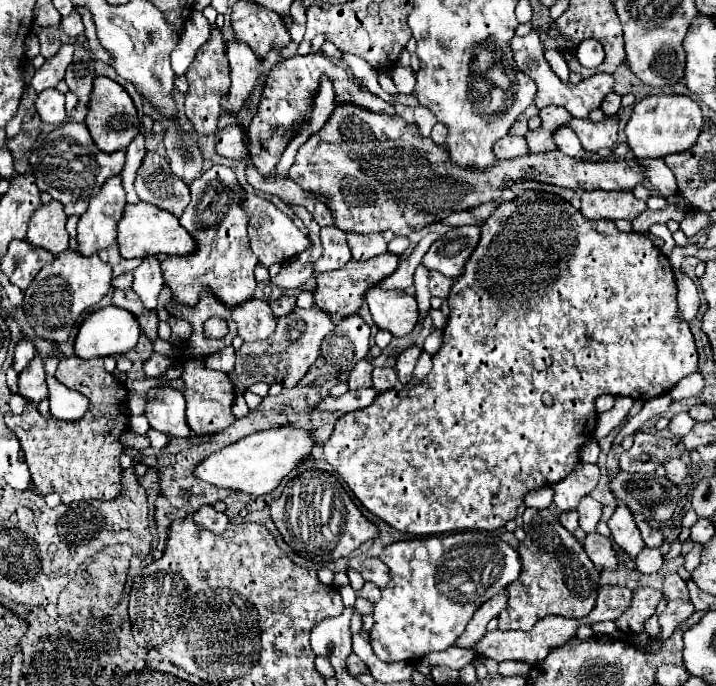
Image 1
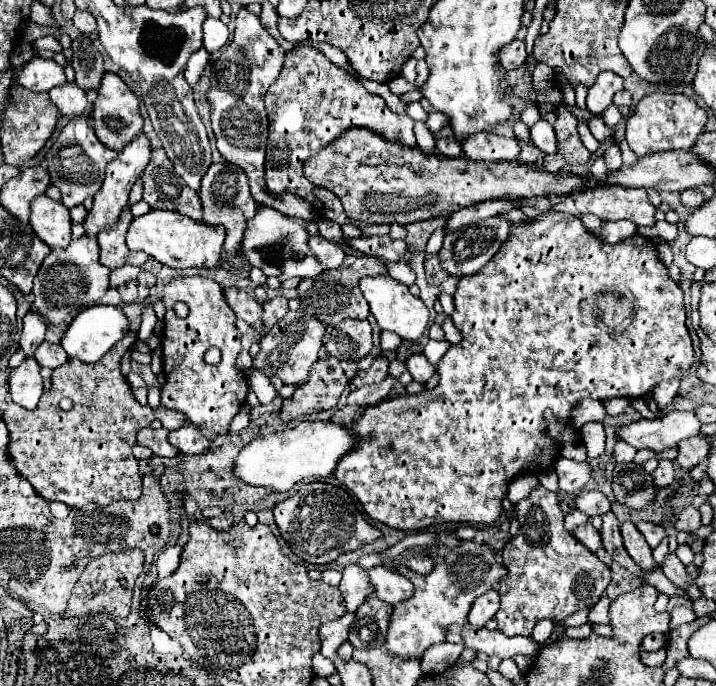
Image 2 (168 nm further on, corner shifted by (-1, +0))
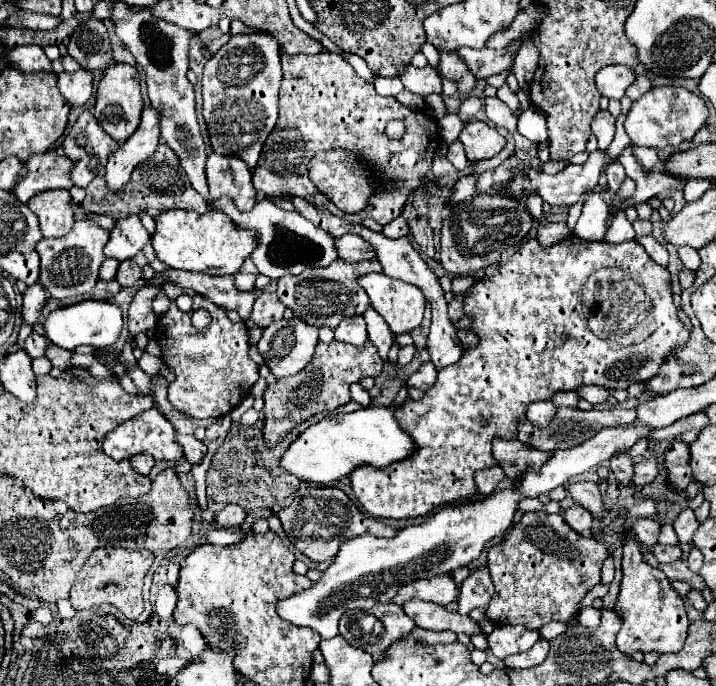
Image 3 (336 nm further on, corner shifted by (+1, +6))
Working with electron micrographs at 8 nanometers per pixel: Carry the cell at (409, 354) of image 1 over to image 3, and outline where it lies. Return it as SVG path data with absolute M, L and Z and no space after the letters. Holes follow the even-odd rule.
M423 363L409 379L407 379L407 385L409 387L419 387L423 391L427 391L433 383L435 383L435 377L437 377L437 369L433 363Z

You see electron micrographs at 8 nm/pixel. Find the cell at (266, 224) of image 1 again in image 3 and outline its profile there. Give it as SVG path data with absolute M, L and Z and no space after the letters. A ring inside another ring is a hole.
M343 235L343 237L335 239L335 249L337 249L339 259L345 263L375 259L373 247L365 239L361 239L359 235Z

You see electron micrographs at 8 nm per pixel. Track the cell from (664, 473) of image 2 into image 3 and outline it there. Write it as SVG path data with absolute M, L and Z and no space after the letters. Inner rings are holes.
M655 457L643 459L643 461L635 463L635 475L633 475L633 485L647 485L647 483L653 483L657 475L659 475L657 459L655 459Z

